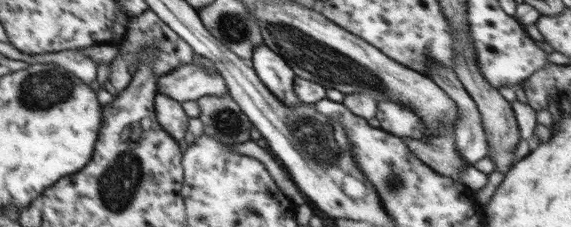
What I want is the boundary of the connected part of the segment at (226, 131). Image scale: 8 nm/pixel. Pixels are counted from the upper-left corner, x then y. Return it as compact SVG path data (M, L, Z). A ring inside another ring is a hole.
M206 95L198 101L203 133L222 144L235 145L251 140L251 122L230 95Z

